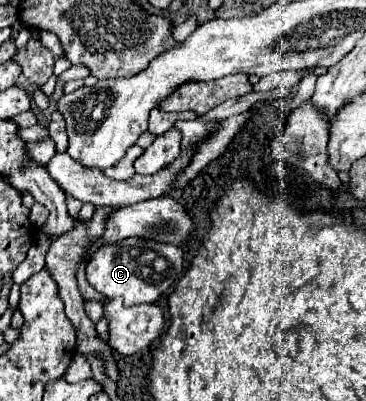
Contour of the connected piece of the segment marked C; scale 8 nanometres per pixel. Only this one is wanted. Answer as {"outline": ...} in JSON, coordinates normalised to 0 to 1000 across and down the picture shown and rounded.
{"outline":[[[347,591],[314,611],[276,611],[238,651],[238,701],[287,741],[331,741],[347,766],[423,756],[500,681],[500,626],[418,596]]]}

